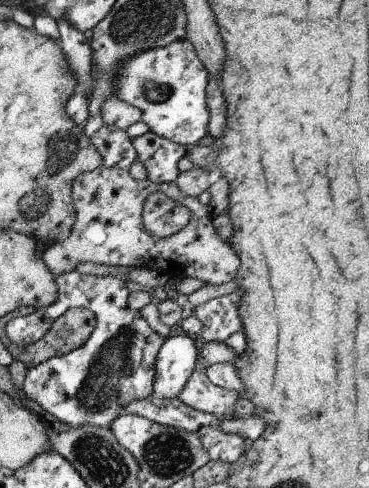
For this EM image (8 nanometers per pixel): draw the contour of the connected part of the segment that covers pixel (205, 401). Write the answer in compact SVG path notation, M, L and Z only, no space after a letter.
M203 359L198 360L184 390L177 397L194 410L219 418L232 418L234 404L239 398L238 392L212 384L206 374L207 367Z

